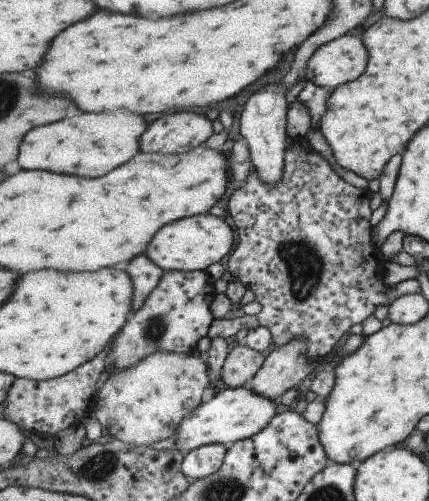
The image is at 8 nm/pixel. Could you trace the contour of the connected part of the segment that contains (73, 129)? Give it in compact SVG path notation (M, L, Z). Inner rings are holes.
M125 109L111 113L77 113L75 117L67 117L59 123L45 125L27 133L21 145L19 163L23 169L101 177L131 161L139 153L139 135L145 131L145 119Z

